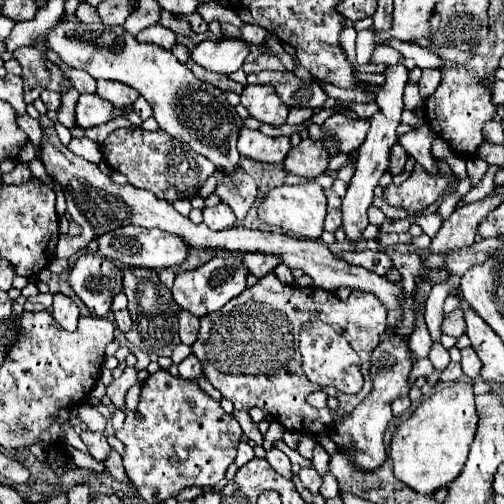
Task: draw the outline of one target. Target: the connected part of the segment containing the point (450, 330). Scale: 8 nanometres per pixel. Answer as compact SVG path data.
M454 308L450 314L446 314L444 318L444 324L442 324L442 330L444 334L448 336L462 336L464 330L466 330L466 322L464 322L464 316L462 316L462 310L460 308Z

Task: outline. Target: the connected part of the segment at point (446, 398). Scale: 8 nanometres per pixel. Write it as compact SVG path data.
M454 382L426 400L404 420L390 442L390 458L394 460L394 474L400 482L420 494L432 494L436 488L450 484L462 472L470 444L478 430L478 408L472 382Z

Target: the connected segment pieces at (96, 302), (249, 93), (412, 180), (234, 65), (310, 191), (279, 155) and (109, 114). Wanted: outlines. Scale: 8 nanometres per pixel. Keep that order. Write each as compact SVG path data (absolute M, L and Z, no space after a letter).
M82 252L68 282L94 316L104 316L110 310L112 298L122 292L122 270L100 254Z
M270 84L244 86L244 92L240 94L240 104L246 106L252 118L272 126L284 124L288 116L288 106L280 100L280 96Z
M440 160L440 176L436 176L436 178L428 176L416 164L414 174L406 182L402 182L400 186L390 184L384 188L384 198L390 206L402 206L412 216L418 210L424 210L430 204L434 204L438 200L438 196L446 190L446 186L450 184L452 176L454 174L444 160Z
M216 38L202 40L192 48L192 60L212 72L230 74L238 70L246 56L250 54L250 46L240 38Z
M310 180L306 184L298 186L278 186L272 188L266 200L258 208L260 220L264 220L270 226L278 226L282 232L288 232L298 238L310 238L318 240L324 232L324 216L326 216L326 196L322 186L316 180Z
M242 128L238 136L238 152L242 156L260 160L260 162L270 162L270 164L280 164L288 150L292 148L288 136L264 136L260 130L250 130Z
M82 94L76 104L76 124L82 128L92 128L114 118L122 118L134 112L132 106L114 106L110 100L100 98L98 94Z

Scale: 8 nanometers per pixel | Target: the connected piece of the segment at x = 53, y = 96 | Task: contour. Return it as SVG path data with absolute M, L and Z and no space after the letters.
M44 90L44 92L40 94L40 98L42 98L42 102L46 104L46 108L48 108L48 110L54 110L54 112L56 112L56 110L60 108L60 94Z

